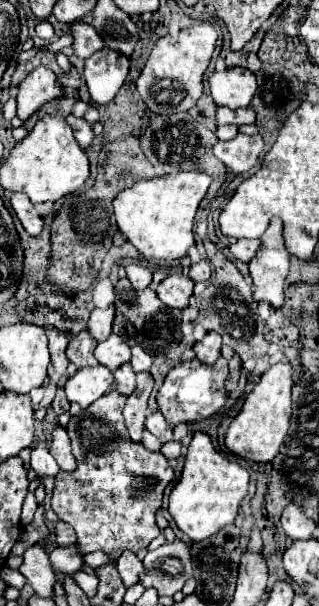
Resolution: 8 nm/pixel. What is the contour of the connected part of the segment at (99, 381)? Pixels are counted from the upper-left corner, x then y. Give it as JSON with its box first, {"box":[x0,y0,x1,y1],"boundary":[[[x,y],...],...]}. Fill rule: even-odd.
{"box":[66,365,114,409],"boundary":[[[96,365],[90,369],[78,369],[74,377],[66,381],[66,397],[70,403],[78,403],[82,409],[88,409],[98,397],[110,391],[114,375],[104,365]]]}

